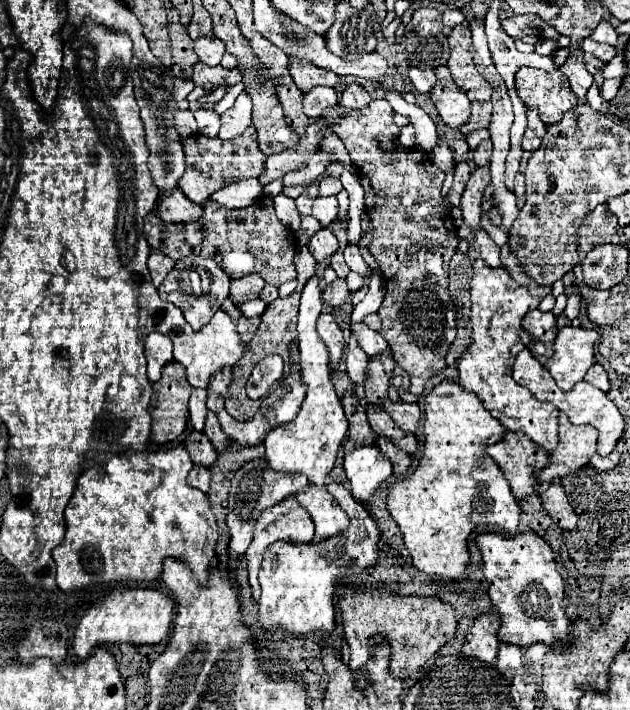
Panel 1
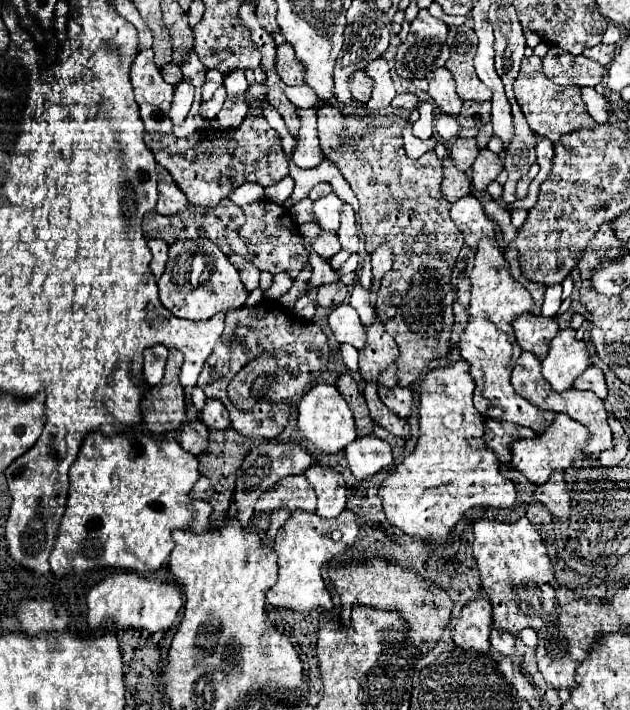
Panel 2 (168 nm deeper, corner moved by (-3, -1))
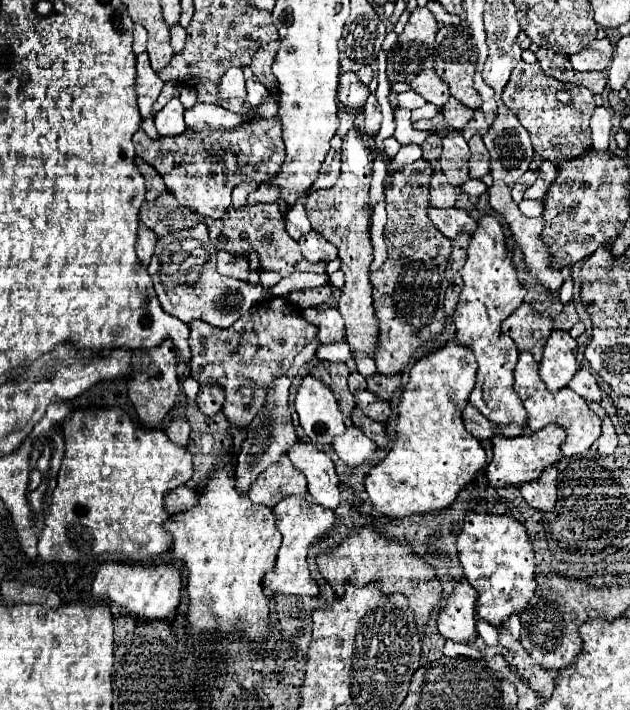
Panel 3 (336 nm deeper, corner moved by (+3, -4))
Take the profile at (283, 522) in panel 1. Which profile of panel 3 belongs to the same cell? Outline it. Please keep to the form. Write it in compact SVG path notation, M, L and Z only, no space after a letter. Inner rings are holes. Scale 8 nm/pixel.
M283 456L277 464L269 466L253 484L247 494L251 502L265 504L267 508L275 508L287 496L307 496L307 480L297 472L287 456Z

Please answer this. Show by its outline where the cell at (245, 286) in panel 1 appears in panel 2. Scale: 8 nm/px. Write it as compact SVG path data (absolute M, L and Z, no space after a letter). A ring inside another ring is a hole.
M229 255L227 259L239 271L241 281L243 281L243 285L245 285L247 291L253 291L253 289L259 287L259 269L249 259L245 259L241 255Z

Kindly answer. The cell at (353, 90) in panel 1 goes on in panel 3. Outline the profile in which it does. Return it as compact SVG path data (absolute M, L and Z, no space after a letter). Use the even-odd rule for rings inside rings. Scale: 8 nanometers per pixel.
M349 71L342 73L339 77L338 84L338 100L345 106L353 106L353 108L361 108L365 106L367 98L369 98L369 88L365 84L361 84L361 80L357 78L355 72Z

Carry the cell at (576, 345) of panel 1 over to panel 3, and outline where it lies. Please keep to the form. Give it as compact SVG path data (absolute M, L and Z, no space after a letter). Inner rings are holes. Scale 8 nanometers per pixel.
M563 330L551 332L539 364L539 376L549 388L549 392L557 392L565 388L579 370L579 364L573 354L575 346L577 342L569 336L569 332Z

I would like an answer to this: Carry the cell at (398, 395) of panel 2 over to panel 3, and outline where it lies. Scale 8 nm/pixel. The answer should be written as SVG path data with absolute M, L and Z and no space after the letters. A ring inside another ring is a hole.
M375 374L367 380L369 384L369 390L379 398L379 400L385 400L389 402L399 386L399 380L397 378L387 378L387 376L381 376L381 374Z

